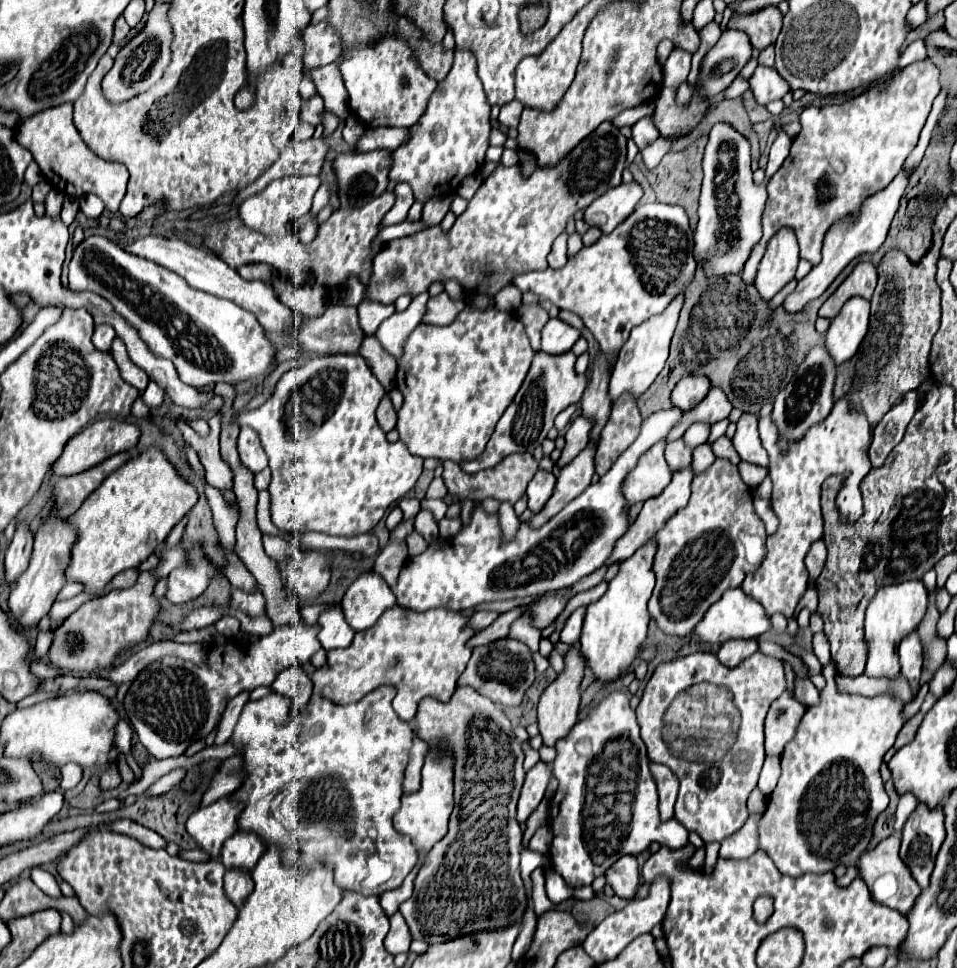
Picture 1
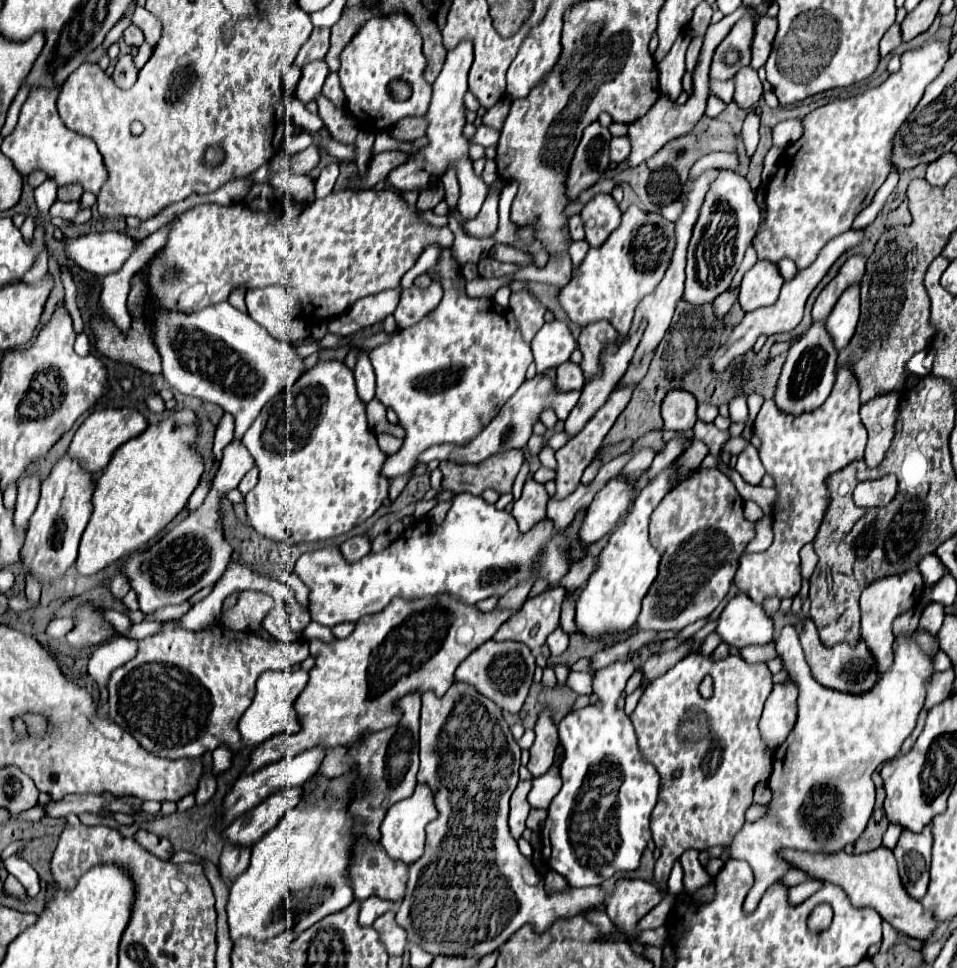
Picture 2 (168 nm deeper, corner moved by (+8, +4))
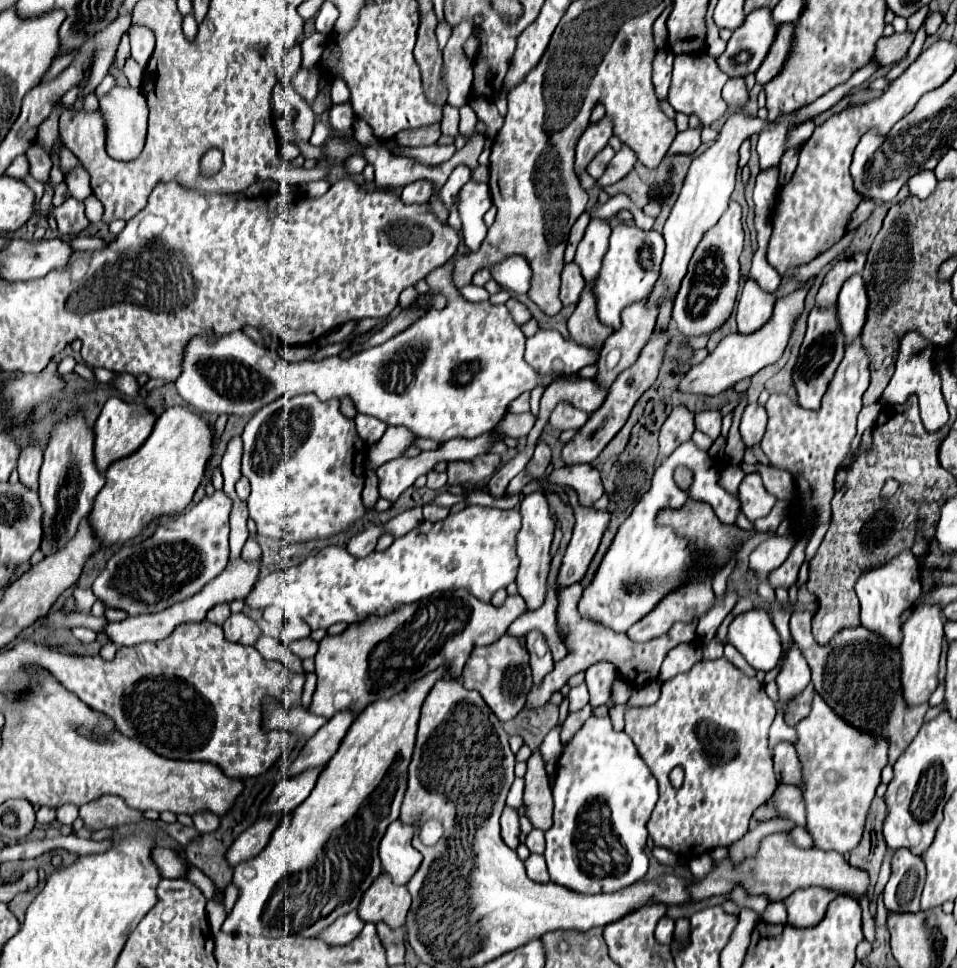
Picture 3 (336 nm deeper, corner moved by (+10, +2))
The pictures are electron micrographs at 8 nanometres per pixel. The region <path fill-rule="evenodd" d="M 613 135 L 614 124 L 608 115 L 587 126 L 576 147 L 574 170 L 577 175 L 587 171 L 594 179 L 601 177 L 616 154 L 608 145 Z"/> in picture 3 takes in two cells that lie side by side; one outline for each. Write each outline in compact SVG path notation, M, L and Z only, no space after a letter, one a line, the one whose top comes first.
M608 115L587 126L583 135L579 137L576 147L574 170L577 175L586 172L587 165L590 165L595 155L599 155L599 152L608 146L609 139L613 135L614 124Z
M608 145L606 148L603 148L603 151L599 152L599 155L595 155L595 158L591 160L590 165L587 165L587 173L589 173L592 178L599 179L607 169L607 165L611 163L615 154L612 146Z

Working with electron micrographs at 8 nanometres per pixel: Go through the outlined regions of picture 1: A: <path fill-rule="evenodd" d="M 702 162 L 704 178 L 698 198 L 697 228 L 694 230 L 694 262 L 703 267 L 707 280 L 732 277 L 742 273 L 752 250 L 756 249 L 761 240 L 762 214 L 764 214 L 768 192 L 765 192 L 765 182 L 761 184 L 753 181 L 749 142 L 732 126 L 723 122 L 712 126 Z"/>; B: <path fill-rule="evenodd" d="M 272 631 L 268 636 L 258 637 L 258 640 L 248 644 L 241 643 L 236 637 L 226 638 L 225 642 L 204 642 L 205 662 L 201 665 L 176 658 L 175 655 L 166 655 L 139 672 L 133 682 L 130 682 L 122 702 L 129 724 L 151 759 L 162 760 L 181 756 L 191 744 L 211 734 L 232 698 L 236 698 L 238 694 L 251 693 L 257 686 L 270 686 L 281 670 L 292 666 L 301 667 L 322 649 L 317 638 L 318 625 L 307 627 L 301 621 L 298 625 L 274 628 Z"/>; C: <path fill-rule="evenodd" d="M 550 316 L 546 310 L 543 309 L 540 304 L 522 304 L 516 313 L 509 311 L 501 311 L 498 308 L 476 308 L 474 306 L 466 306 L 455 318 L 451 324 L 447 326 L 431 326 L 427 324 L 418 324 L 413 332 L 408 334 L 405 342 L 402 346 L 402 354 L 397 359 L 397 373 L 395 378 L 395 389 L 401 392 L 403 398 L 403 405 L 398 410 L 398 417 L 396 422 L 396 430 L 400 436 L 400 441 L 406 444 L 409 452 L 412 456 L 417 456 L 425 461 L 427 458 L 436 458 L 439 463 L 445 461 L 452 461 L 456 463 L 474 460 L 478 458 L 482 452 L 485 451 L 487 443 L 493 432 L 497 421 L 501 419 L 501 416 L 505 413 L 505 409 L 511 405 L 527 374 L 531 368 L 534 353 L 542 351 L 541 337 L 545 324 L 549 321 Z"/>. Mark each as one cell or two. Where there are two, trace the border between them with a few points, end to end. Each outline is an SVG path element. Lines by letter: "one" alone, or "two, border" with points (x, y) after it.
A: one
B: one
C: two, border (515, 314), (524, 326), (524, 331), (529, 340), (528, 343), (534, 352)

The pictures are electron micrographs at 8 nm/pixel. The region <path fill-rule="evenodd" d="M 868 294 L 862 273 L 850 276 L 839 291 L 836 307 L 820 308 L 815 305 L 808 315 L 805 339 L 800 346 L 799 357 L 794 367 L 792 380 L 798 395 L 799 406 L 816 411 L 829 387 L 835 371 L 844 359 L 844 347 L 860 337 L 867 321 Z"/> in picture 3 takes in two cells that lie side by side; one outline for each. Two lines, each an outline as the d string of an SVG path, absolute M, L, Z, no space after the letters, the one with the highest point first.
M862 273L850 276L839 291L838 320L846 343L860 337L867 321L868 294L862 278Z
M815 305L808 316L807 332L803 344L800 346L792 380L798 395L799 406L816 411L821 406L821 399L823 399L835 371L844 359L846 338L840 328L836 307L820 308Z

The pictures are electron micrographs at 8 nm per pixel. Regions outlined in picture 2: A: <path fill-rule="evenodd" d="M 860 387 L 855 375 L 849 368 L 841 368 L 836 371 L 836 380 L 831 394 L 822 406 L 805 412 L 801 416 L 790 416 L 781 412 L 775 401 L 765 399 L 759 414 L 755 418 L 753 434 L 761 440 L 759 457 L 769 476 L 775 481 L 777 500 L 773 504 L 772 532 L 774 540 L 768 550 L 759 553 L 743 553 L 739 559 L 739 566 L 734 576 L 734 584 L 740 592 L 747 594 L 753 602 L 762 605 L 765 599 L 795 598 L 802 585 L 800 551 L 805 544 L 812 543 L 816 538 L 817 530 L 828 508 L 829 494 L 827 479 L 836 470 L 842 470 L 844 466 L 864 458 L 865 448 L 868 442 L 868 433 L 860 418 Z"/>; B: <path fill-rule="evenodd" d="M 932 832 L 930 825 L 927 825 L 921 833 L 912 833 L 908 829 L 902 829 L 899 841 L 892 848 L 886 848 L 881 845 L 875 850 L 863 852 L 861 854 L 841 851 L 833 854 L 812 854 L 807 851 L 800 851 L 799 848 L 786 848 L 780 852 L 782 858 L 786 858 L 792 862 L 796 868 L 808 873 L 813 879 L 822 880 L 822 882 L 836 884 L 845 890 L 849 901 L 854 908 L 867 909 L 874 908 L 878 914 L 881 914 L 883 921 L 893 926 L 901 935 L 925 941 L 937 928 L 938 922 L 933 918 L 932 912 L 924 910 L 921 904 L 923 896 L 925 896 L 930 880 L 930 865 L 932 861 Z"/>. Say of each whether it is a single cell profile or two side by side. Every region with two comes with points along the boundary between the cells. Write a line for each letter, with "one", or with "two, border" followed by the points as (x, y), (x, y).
A: one
B: two, border (892, 849), (902, 886), (912, 897), (920, 901)

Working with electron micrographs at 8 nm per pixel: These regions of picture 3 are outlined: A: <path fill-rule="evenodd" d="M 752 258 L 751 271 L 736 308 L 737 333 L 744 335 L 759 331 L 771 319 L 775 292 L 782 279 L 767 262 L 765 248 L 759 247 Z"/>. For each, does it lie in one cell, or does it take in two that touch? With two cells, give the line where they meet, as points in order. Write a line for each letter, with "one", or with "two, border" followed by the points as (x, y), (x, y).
A: two, border (748, 279), (752, 279), (764, 291), (774, 293)

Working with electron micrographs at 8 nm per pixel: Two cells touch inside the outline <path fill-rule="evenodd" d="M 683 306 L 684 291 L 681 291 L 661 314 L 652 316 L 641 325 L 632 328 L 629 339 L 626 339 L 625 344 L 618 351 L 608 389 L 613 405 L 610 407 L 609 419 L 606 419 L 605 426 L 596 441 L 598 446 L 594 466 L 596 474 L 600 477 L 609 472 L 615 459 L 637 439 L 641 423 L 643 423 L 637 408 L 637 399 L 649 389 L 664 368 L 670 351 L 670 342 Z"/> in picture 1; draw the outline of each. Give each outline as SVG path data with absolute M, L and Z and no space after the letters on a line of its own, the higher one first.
M684 291L677 294L669 306L657 316L652 316L649 320L645 320L641 325L632 328L629 339L618 351L616 363L612 371L609 381L608 392L612 401L616 400L618 395L626 392L632 392L636 395L636 399L649 389L661 370L663 370L670 351L670 342L677 327L681 310L684 306Z
M626 392L618 395L610 407L609 419L600 432L594 457L595 472L603 476L609 472L615 459L637 439L642 416L637 408L636 395Z

